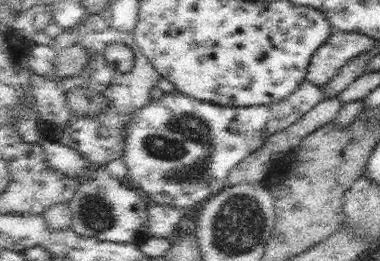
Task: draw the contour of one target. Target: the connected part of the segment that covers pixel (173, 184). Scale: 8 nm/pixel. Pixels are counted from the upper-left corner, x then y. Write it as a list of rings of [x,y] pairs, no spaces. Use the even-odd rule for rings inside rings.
[[[307,80],[295,94],[283,101],[253,107],[222,106],[197,99],[194,95],[179,90],[174,94],[165,94],[162,98],[153,98],[126,127],[128,138],[124,158],[129,164],[128,178],[152,203],[196,210],[197,203],[203,203],[227,188],[227,180],[233,170],[247,157],[259,151],[270,137],[285,131],[315,109],[325,98],[329,98],[326,88]]]

